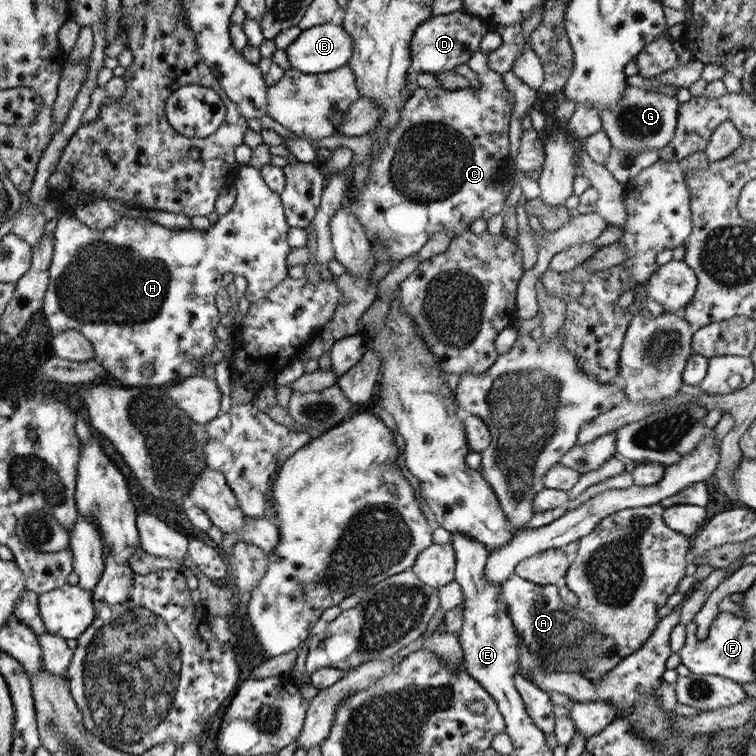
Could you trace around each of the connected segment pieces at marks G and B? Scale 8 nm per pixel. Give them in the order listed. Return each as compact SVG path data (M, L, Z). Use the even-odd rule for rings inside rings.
M625 87L619 102L611 110L599 112L600 124L611 142L611 149L640 150L653 147L661 149L673 139L679 103L673 94L652 88L645 91L638 87Z
M329 22L301 30L284 52L289 68L305 74L326 73L346 66L353 54L353 39L341 25Z

